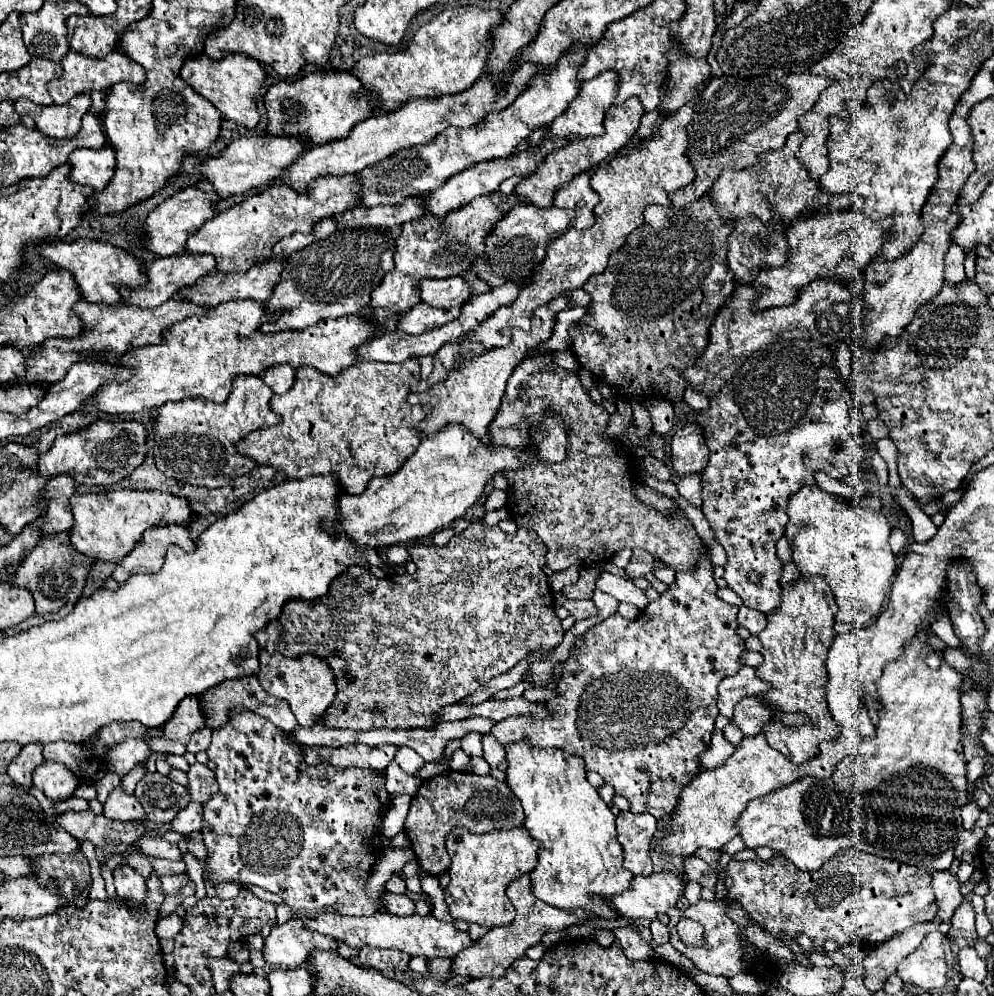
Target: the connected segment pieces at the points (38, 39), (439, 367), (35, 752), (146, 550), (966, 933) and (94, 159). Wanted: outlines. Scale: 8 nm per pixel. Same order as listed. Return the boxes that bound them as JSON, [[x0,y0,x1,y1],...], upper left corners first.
[[20,1,88,63],[422,361,448,389],[6,745,44,789],[112,525,194,585],[948,899,978,949],[68,145,116,191]]

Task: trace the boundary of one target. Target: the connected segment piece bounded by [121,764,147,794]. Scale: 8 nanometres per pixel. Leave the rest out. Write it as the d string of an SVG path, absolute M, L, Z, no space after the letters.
M138 765L121 779L121 784L126 793L133 794L137 783L146 773L146 765Z

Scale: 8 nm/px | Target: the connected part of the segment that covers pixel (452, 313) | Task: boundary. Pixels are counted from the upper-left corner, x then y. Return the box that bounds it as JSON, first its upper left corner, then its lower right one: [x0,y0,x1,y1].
[398,303,460,335]

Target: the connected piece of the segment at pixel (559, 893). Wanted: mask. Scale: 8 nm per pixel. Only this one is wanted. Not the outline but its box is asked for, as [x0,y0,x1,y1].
[506,741,634,919]

